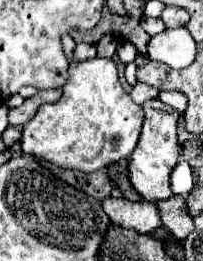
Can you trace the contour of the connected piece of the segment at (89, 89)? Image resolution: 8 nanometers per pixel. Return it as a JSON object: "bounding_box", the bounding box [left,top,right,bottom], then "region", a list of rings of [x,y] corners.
{"bounding_box":[22,34,144,172],"region":[[[65,34],[61,38],[64,54],[69,61],[68,82],[64,84],[64,94],[54,104],[42,104],[36,116],[22,130],[22,154],[32,154],[38,160],[46,160],[60,168],[80,170],[80,172],[96,172],[112,162],[128,158],[136,148],[140,138],[144,112],[136,106],[130,94],[122,88],[118,78],[118,68],[112,58],[90,58],[86,62],[74,62],[73,51],[76,43]]]}

